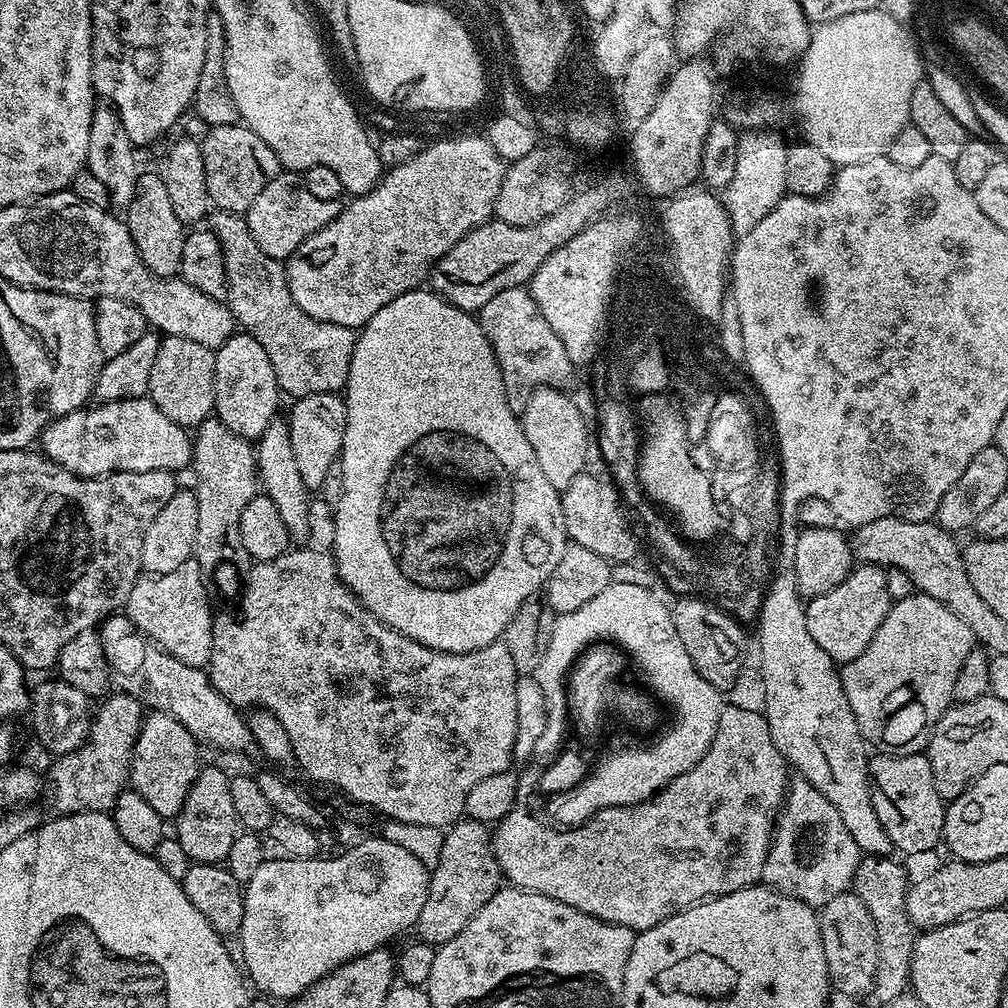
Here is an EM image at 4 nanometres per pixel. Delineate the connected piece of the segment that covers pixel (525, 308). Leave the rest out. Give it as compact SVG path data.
M527 287L494 294L494 298L480 308L478 319L482 334L486 334L494 350L494 358L498 358L498 370L502 370L502 386L506 386L506 402L510 402L510 410L523 414L534 390L550 388L554 382L560 382L556 380L571 378L574 366L570 362L570 354L566 354L562 338L554 334L550 322L542 318L542 310L538 310L538 302L534 302Z

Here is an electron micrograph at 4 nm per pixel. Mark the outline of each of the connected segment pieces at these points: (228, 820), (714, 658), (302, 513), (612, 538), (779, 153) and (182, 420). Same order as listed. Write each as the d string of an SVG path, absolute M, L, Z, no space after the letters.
M201 767L179 816L175 817L174 839L182 842L189 861L194 864L224 864L238 834L234 802L230 802L230 776L220 768Z
M682 596L671 605L674 630L678 630L678 638L682 638L682 646L686 646L686 654L690 654L690 662L694 662L694 670L710 682L718 690L725 690L740 676L744 668L744 632L741 621L729 616L713 601L698 596Z
M287 419L272 420L270 426L266 426L260 439L255 441L254 451L258 484L263 495L268 496L270 502L274 502L274 507L278 509L278 515L282 518L283 524L286 525L289 541L296 546L307 545L310 538L310 502L313 497L310 495L306 482L302 482L302 473L298 471L298 465L294 459L294 449L290 443Z
M581 474L574 478L574 482L570 482L570 486L566 486L560 492L562 518L566 522L569 541L578 546L586 546L586 550L594 550L594 554L609 562L627 564L635 561L638 536L635 531L632 533L628 529L629 517L626 515L620 493L616 491L616 486L611 480L599 480L596 476L588 475Z
M752 130L749 136L740 136L738 146L738 166L734 169L734 178L730 178L728 187L723 189L724 208L732 223L733 233L737 237L750 234L770 210L786 195L786 158L788 148L768 130Z
M164 336L158 346L158 354L155 357L154 366L151 367L150 382L147 392L147 399L154 402L154 406L158 406L158 410L162 410L162 414L166 414L166 418L170 418L170 422L174 422L178 426L182 426L186 430L194 430L202 421L209 419L213 415L216 399L214 398L214 362L216 361L216 353L211 348L202 346L198 342L190 342L190 338L178 338L177 336Z

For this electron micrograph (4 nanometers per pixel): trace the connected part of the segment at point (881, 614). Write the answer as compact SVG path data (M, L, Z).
M861 563L853 567L852 573L838 582L834 590L826 590L826 594L811 597L805 603L804 617L810 638L814 638L837 665L843 666L858 658L858 654L870 646L870 638L878 634L878 626L886 622L886 614L894 603L886 590L887 577L887 571L880 565Z

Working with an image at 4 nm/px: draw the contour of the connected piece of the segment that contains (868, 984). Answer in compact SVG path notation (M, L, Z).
M849 890L838 894L838 898L830 898L830 902L819 909L818 915L822 950L826 954L831 987L835 991L837 988L844 996L867 997L871 993L874 974L878 970L878 934L874 918L870 918L870 910L866 910L866 905L862 898L858 898L855 890Z

